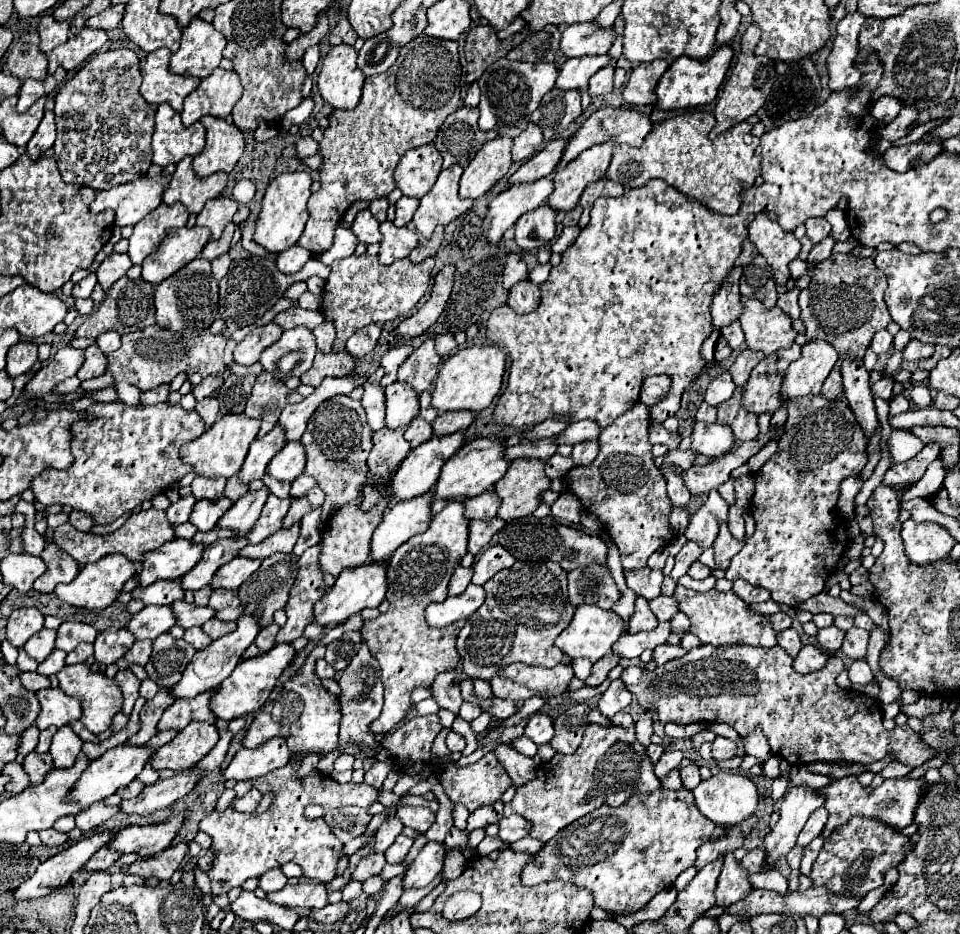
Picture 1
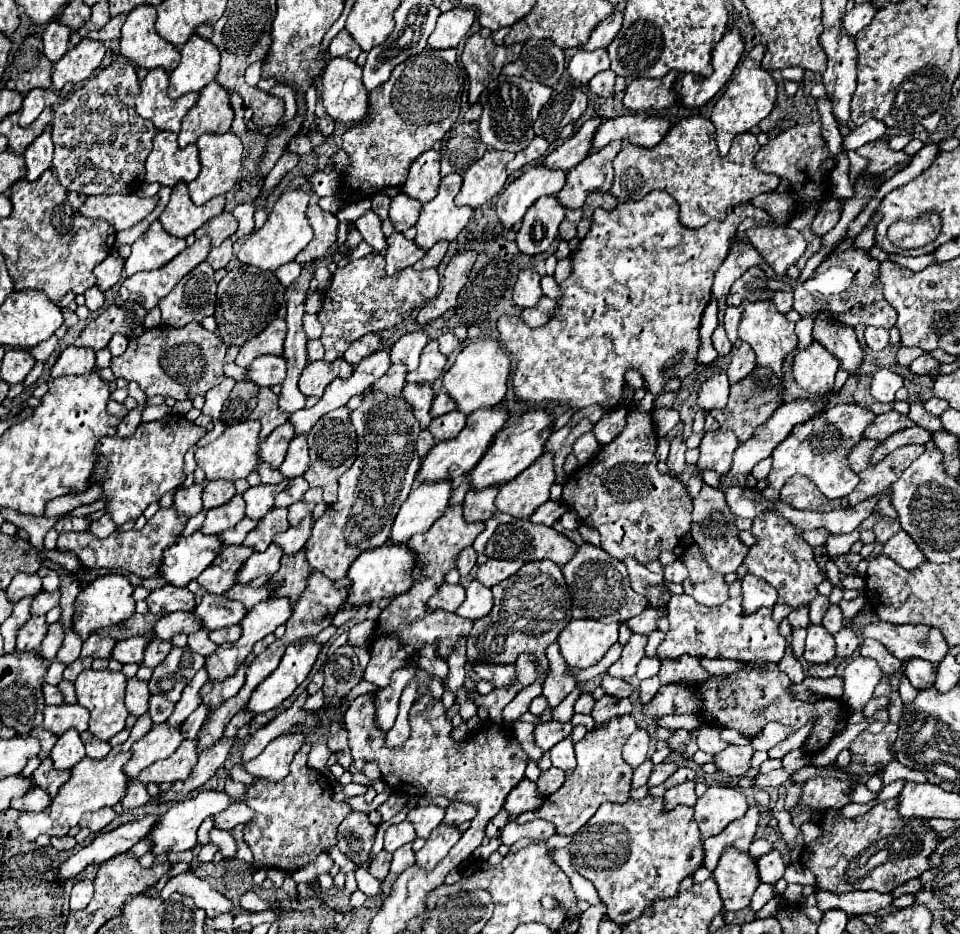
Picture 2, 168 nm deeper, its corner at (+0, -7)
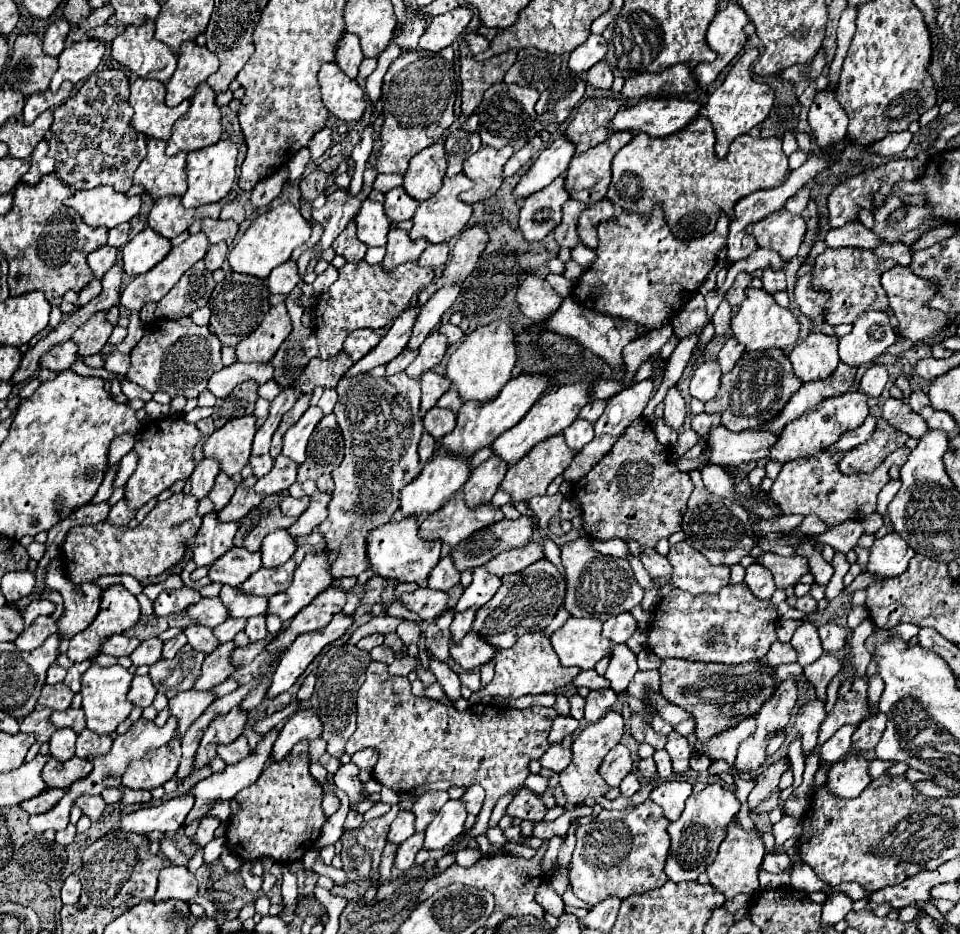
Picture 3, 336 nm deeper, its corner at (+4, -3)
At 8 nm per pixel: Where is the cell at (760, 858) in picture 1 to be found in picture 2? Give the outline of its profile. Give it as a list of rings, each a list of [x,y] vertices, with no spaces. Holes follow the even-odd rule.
[[[773,849],[771,853],[763,855],[757,859],[757,869],[759,869],[759,877],[763,883],[769,883],[775,887],[775,883],[783,877],[785,873],[785,861],[781,857],[781,853],[777,849]]]

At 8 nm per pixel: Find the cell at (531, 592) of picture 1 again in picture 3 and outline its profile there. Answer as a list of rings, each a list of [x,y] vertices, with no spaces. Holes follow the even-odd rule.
[[[541,559],[525,567],[521,573],[501,579],[501,587],[497,589],[495,597],[477,611],[477,617],[473,621],[473,631],[485,643],[497,649],[507,649],[517,641],[517,637],[525,633],[545,631],[545,627],[553,621],[563,601],[565,601],[563,575],[549,559]]]

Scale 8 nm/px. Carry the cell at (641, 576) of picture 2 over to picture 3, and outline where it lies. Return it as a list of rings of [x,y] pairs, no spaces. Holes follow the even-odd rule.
[[[611,539],[611,541],[607,541],[607,543],[593,541],[593,547],[595,547],[599,553],[605,553],[605,555],[629,559],[629,547],[627,547],[627,543],[625,543],[623,539]]]

